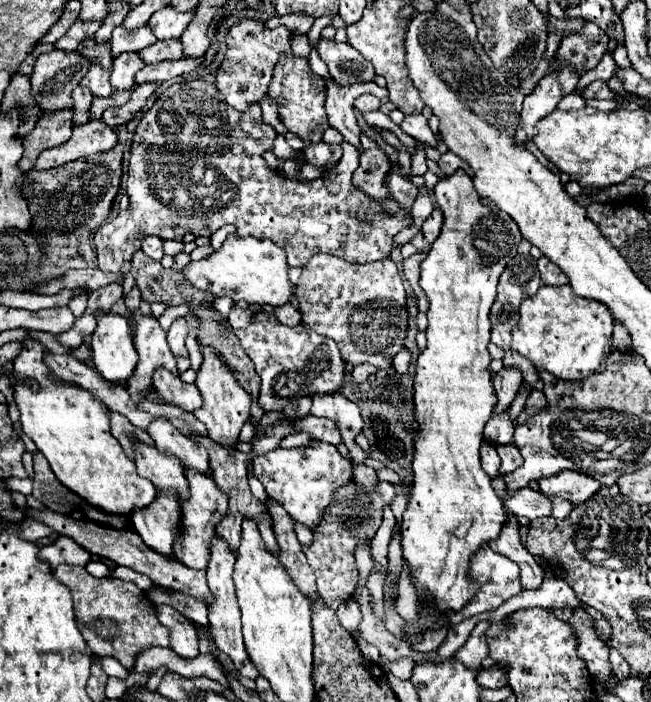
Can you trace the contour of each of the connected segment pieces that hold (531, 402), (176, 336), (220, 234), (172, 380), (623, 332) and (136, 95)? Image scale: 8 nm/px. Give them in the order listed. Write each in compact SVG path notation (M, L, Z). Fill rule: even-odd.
M532 390L532 392L530 392L530 396L528 396L528 400L526 400L526 406L524 406L522 414L514 420L514 424L516 424L516 426L524 424L524 422L526 422L526 418L528 418L528 416L532 416L532 414L536 414L536 412L540 412L540 408L544 408L544 404L546 404L544 394L542 394L540 390Z
M178 318L172 322L170 330L168 330L168 344L174 352L174 356L188 356L186 348L184 348L184 338L188 334L188 326L186 326L186 320L184 318Z
M228 224L218 229L214 234L212 234L210 240L214 247L214 251L218 250L225 240L225 236L236 232L236 227L232 224Z
M156 368L156 372L152 374L152 384L166 402L180 406L186 412L194 412L202 404L202 396L196 384L186 384L178 374L172 374L164 368Z
M616 320L614 322L614 332L612 332L612 346L620 352L626 352L626 350L630 350L630 344L632 344L632 340L630 340L628 330Z
M138 84L130 96L130 100L124 104L124 106L112 106L104 112L102 120L108 124L108 126L120 126L120 124L126 124L130 122L146 104L148 96L158 88L158 84Z

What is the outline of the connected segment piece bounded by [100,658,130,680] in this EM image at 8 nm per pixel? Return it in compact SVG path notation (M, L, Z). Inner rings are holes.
M100 658L100 662L102 662L106 674L110 674L110 676L114 676L114 678L126 680L128 674L130 674L130 672L128 672L120 662L116 662L116 660L112 660L112 658Z

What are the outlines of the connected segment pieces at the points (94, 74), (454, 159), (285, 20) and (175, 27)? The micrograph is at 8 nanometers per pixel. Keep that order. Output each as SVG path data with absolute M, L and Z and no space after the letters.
M94 64L88 72L88 76L84 76L84 80L80 82L82 86L88 86L92 90L94 96L110 96L112 94L112 86L110 86L110 72L98 64Z
M446 152L446 154L442 154L442 158L440 158L440 168L450 176L450 174L454 174L454 172L458 172L458 170L464 170L464 172L468 172L470 174L470 178L474 178L474 172L472 172L472 168L462 160L462 158L458 158L456 154L452 154L452 152Z
M288 14L288 16L274 16L266 22L268 28L276 28L276 26L284 26L288 28L292 34L306 34L312 28L312 18L310 16L296 16L296 14Z
M168 6L168 8L162 8L160 12L152 14L150 28L152 28L152 32L156 34L158 40L180 38L182 32L188 28L188 24L192 22L194 16L196 16L196 10L178 12L172 6Z

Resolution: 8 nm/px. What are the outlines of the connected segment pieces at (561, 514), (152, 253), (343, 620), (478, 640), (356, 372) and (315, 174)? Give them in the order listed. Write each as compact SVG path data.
M560 498L552 500L552 516L554 516L554 518L564 520L564 518L568 518L568 516L570 516L570 512L572 512L572 510L574 510L574 506L572 506L572 504L568 504L568 500L560 500Z
M144 236L142 240L142 252L154 260L162 260L164 256L164 246L162 246L162 240L156 238L156 236Z
M346 600L338 606L338 619L342 627L353 634L362 620L362 614L358 604L354 600Z
M480 622L474 628L472 636L468 638L468 642L454 654L454 658L464 662L472 670L482 670L480 662L488 656L488 642L486 642L486 630L488 628L490 628L488 622Z
M370 364L356 366L356 368L352 370L352 382L354 382L354 384L362 384L362 382L366 382L366 380L368 380L368 376L370 376L372 372L376 372L376 368L374 368L374 366L370 366Z
M304 164L300 170L299 176L297 177L298 180L314 180L317 178L322 177L322 170L320 168L316 168L312 166L311 164Z

